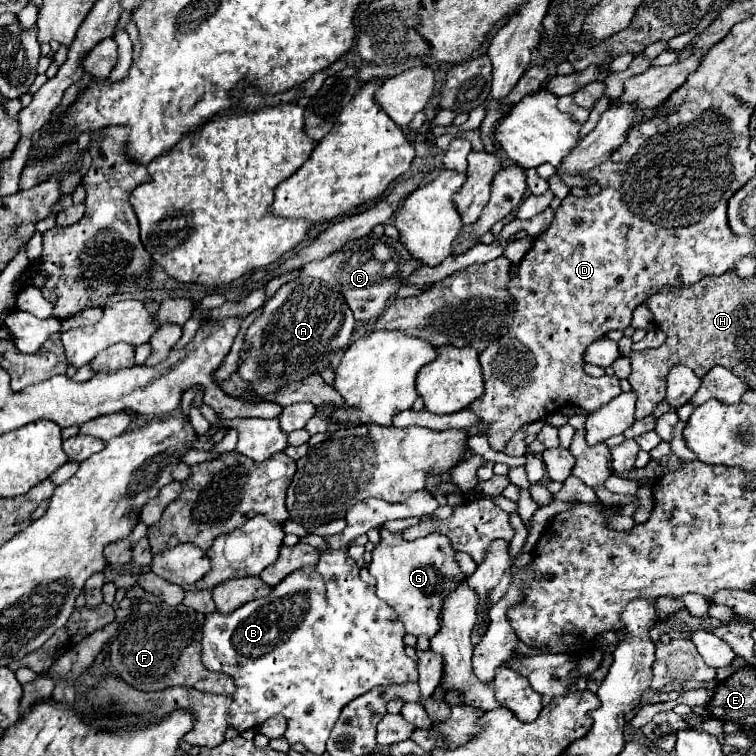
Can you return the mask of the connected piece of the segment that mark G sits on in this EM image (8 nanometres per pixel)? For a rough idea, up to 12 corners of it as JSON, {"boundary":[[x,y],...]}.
{"boundary":[[381,529],[367,569],[407,633],[433,637],[467,577],[449,537]]}

